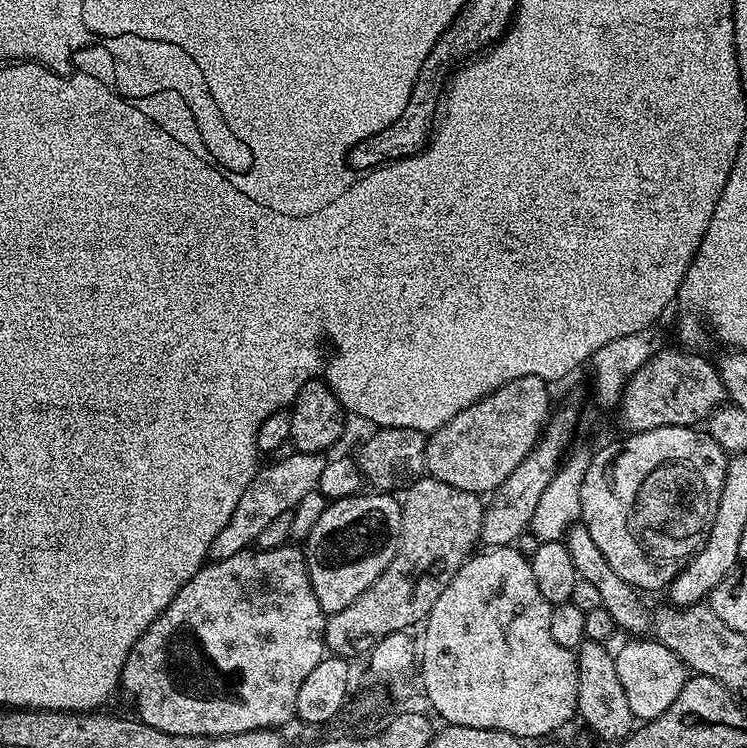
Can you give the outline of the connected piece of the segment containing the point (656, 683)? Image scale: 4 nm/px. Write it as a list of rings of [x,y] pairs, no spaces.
[[[632,638],[628,641],[617,649],[615,666],[633,717],[647,722],[658,718],[678,698],[687,680],[688,670],[672,650],[654,638]]]

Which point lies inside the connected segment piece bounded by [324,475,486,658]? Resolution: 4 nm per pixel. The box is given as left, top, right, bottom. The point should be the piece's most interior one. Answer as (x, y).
(441, 526)

